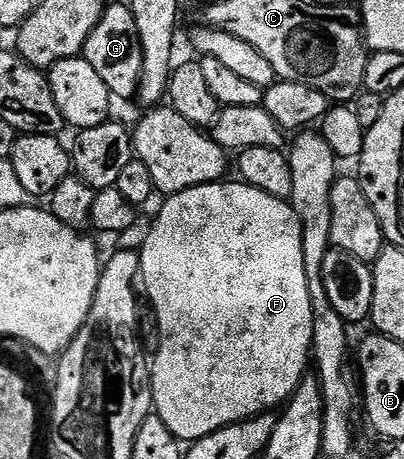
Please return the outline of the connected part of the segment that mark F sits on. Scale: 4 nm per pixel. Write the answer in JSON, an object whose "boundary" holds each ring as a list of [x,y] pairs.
{"boundary":[[[240,179],[229,180],[212,181],[210,185],[191,187],[166,196],[165,206],[158,211],[145,242],[139,245],[139,277],[142,282],[145,280],[145,289],[149,292],[149,301],[153,304],[154,311],[157,312],[157,325],[161,328],[161,346],[157,349],[157,358],[152,358],[151,361],[155,413],[185,443],[211,435],[225,425],[234,425],[246,421],[248,417],[284,406],[295,387],[299,387],[301,380],[307,376],[308,369],[305,368],[310,368],[311,365],[313,312],[307,287],[307,271],[303,267],[303,227],[299,215],[289,201],[275,199],[275,195],[267,195],[267,191],[259,191]]]}

